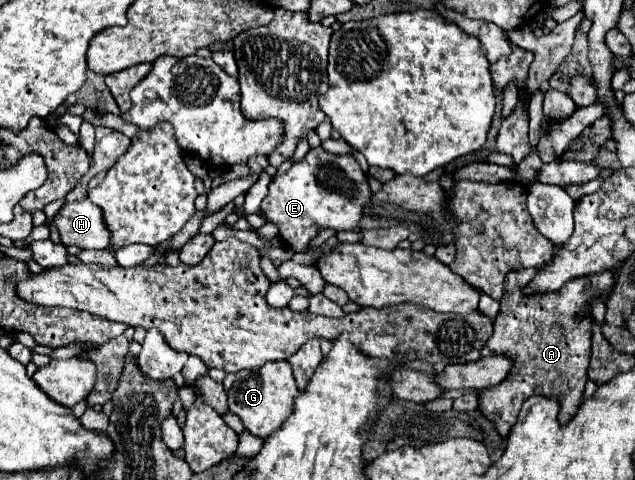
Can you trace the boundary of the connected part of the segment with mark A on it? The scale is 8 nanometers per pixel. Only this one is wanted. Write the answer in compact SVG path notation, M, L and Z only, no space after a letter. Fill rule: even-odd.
M540 268L514 270L506 276L504 298L500 312L494 320L494 334L482 350L482 356L506 354L512 358L514 368L504 382L480 392L480 412L496 422L502 436L508 436L522 402L532 394L554 396L560 400L560 424L566 424L582 404L584 386L588 382L588 354L592 352L592 302L610 294L614 286L614 272L606 270L594 276L580 276L564 284L556 292L526 294L524 288L540 272ZM582 312L588 316L580 318Z

